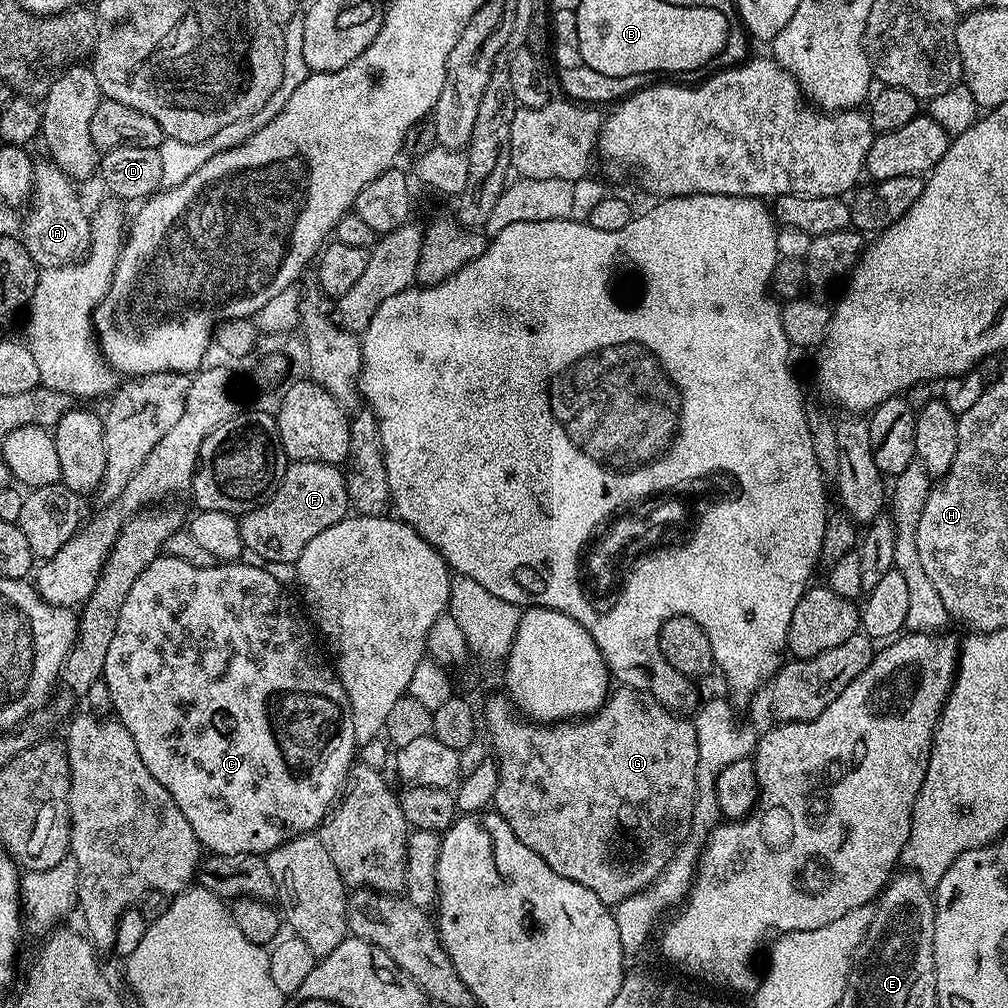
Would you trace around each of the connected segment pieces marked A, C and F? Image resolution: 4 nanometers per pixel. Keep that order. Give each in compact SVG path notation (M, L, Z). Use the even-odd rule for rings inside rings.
M45 162L37 163L32 170L32 194L30 197L30 207L24 222L24 234L22 241L38 269L69 265L77 258L83 257L89 251L92 243L91 226L89 224L89 213L85 210L84 204L80 201L80 196L76 193L77 185L69 180L68 176L61 172L55 164Z
M167 554L157 556L146 570L142 570L142 574L138 574L138 582L134 582L134 586L130 586L130 594L126 594L122 614L118 614L118 630L114 630L110 650L106 650L102 684L108 687L108 696L116 711L113 712L115 719L130 730L130 738L134 738L134 746L138 746L138 754L146 770L150 770L150 774L166 786L174 802L178 802L178 810L186 814L186 822L190 822L190 830L194 830L201 849L212 854L264 856L295 836L319 829L341 795L358 745L346 690L342 690L342 682L337 678L333 665L329 661L327 664L320 653L321 641L314 631L313 621L299 603L296 605L288 601L289 589L270 578L263 566L255 568L244 563L217 562L212 568L199 568Z
M294 460L285 467L284 477L280 480L275 494L262 506L245 512L239 517L244 547L249 553L253 552L254 555L261 556L261 561L291 564L300 557L302 550L306 550L306 542L310 542L310 538L322 534L322 530L330 530L330 526L344 519L349 512L344 474L337 465Z

